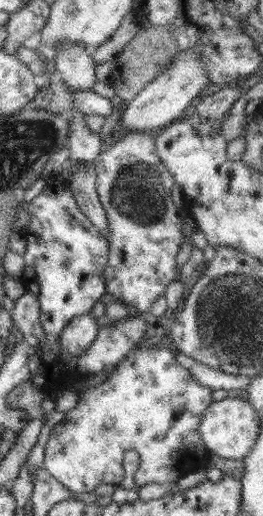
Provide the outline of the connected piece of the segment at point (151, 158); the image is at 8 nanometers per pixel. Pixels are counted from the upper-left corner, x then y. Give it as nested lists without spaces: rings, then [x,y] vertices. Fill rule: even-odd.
[[[123,131],[118,141],[95,157],[93,165],[96,190],[103,210],[107,214],[110,229],[109,236],[105,236],[109,247],[108,267],[104,270],[107,293],[137,308],[139,313],[148,312],[152,303],[159,296],[165,295],[168,284],[180,278],[175,259],[186,237],[182,231],[184,227],[182,212],[171,198],[171,187],[175,185],[175,178],[161,162],[157,154],[155,133],[149,131]]]

